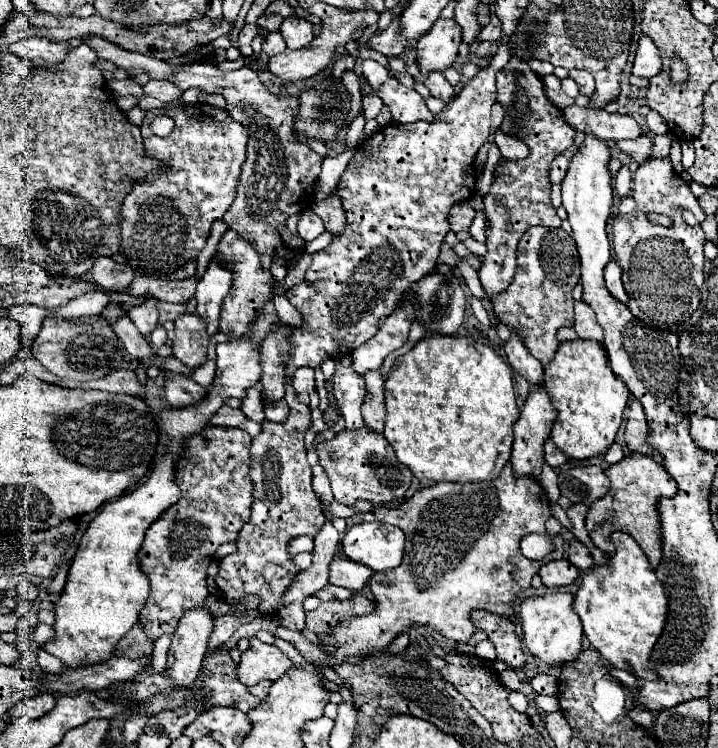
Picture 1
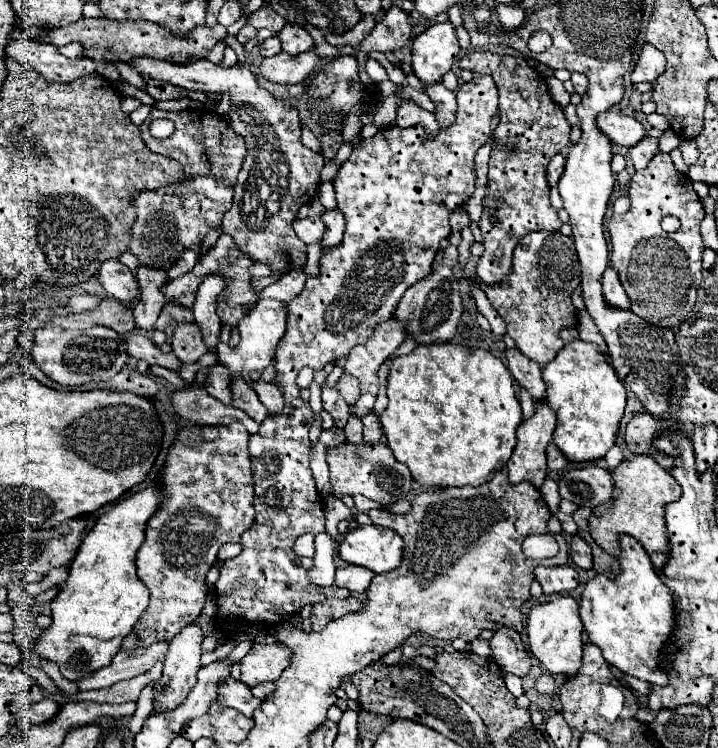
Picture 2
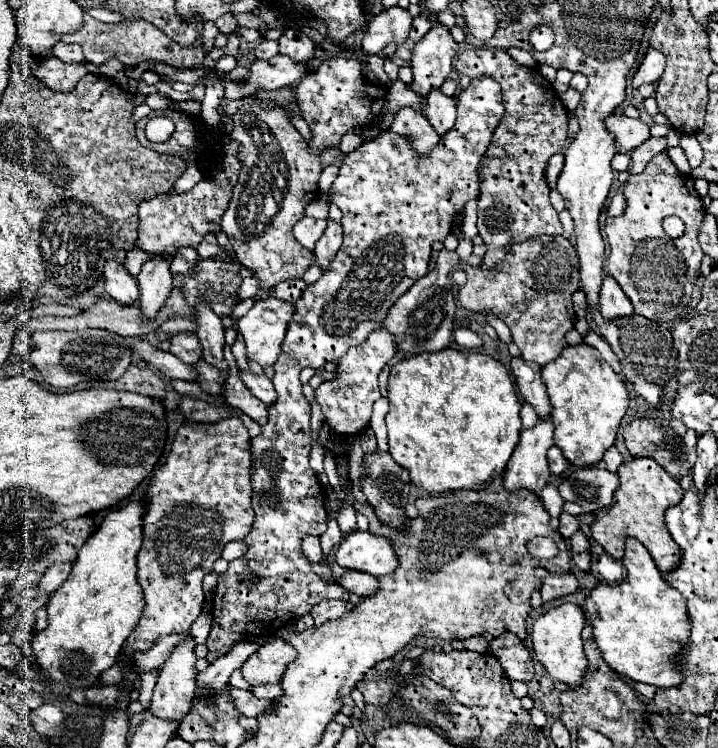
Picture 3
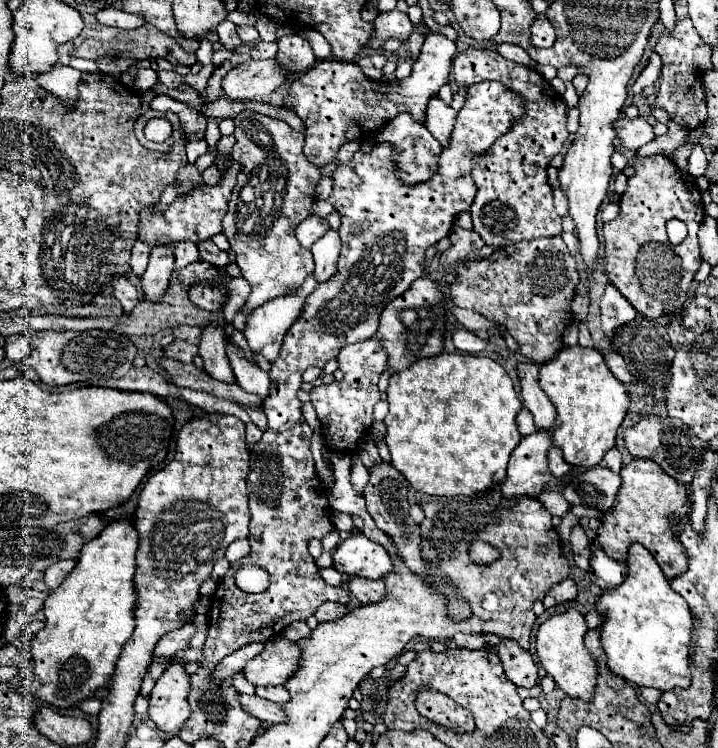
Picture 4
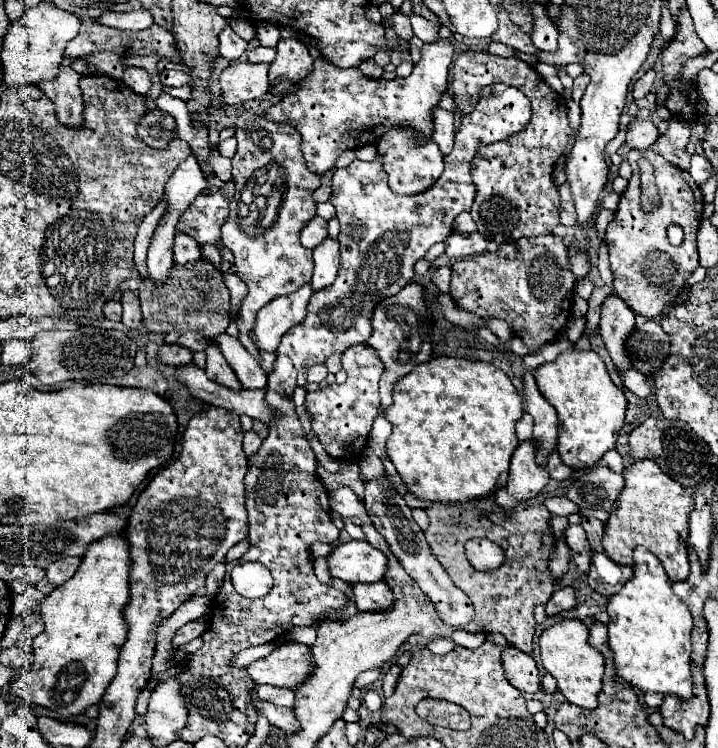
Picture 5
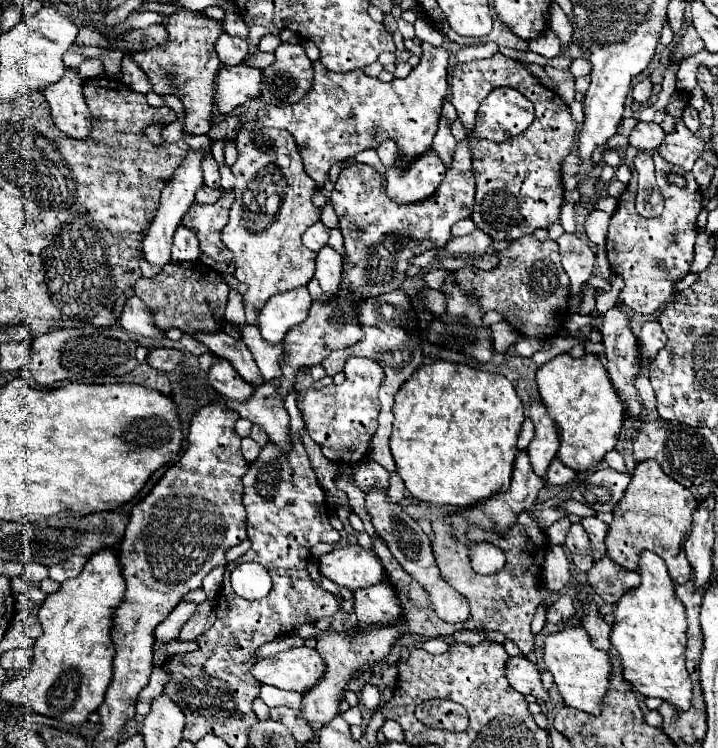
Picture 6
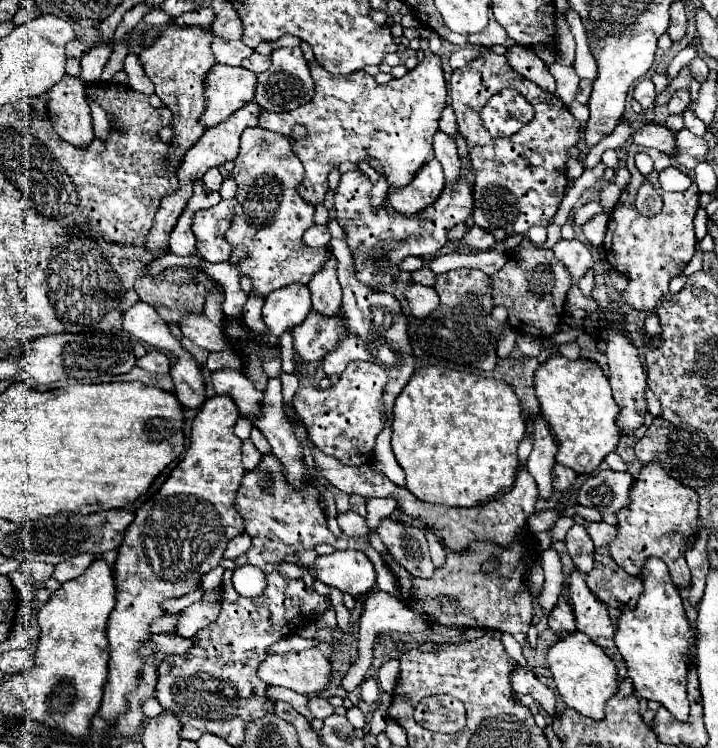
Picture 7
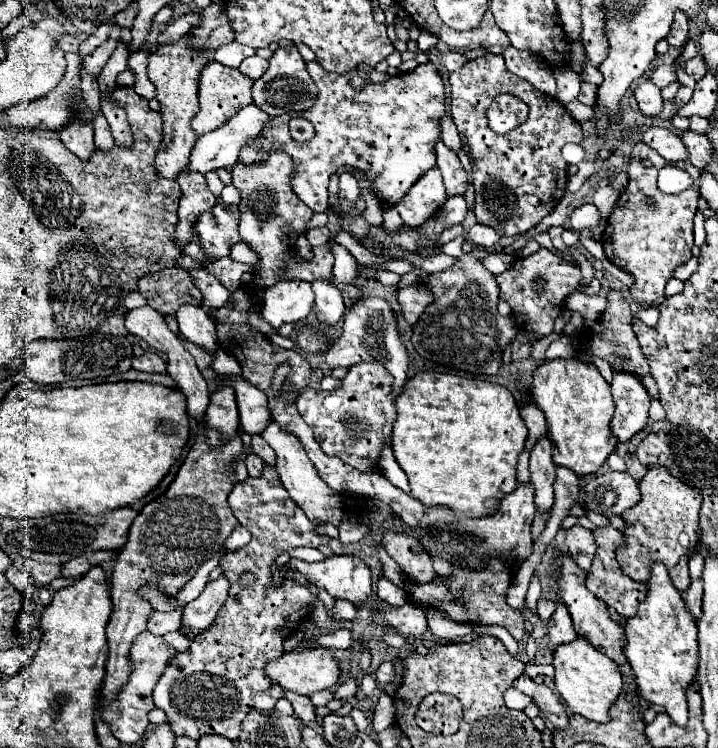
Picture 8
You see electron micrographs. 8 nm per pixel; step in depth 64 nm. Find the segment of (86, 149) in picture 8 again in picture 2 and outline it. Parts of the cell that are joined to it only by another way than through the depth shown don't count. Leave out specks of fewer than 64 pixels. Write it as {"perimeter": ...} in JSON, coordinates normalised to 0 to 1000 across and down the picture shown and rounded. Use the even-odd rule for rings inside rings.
{"perimeter":[[[25,53],[25,61],[11,61],[8,72],[28,86],[42,86],[53,99],[58,99],[64,107],[72,110],[95,110],[106,107],[114,99],[128,99],[134,96],[134,88],[141,83],[128,79],[117,79],[116,83],[100,83],[92,75],[81,70],[78,61],[64,59],[64,56],[39,56],[39,53]]]}

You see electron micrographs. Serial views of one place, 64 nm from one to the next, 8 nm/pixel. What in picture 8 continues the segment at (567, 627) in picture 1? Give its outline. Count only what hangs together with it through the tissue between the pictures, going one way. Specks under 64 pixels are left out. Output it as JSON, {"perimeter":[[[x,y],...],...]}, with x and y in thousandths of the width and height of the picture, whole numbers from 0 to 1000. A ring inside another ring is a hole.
{"perimeter":[[[802,853],[794,861],[777,864],[769,888],[774,893],[774,909],[772,909],[774,922],[786,933],[788,944],[799,955],[808,955],[819,963],[847,965],[850,963],[847,949],[858,939],[861,928],[866,925],[866,904],[861,890],[847,877],[825,866],[813,853]]]}

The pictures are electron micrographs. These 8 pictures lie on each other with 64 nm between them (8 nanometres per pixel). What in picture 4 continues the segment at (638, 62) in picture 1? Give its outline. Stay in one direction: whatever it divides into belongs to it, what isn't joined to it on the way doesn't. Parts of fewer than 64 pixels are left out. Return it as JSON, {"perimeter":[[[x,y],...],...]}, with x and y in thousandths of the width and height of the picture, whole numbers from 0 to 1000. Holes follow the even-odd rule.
{"perimeter":[[[911,70],[908,78],[905,78],[905,83],[903,83],[903,88],[894,94],[894,99],[889,102],[889,107],[883,110],[880,123],[883,123],[883,126],[894,126],[897,118],[914,112],[914,107],[919,104],[919,91],[922,91],[922,80],[919,80],[919,75]]]}

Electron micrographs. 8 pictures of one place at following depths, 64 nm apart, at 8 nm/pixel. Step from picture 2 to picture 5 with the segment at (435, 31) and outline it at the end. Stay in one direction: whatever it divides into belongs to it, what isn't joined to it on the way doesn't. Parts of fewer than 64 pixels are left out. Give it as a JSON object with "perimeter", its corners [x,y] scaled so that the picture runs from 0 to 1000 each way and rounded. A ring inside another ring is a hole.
{"perimeter":[[[610,53],[604,59],[591,59],[585,70],[588,78],[568,104],[549,104],[540,110],[532,104],[510,104],[499,91],[476,94],[440,78],[437,94],[418,110],[418,120],[370,144],[368,158],[387,166],[407,166],[415,174],[426,222],[443,235],[460,227],[479,201],[524,193],[543,171],[571,171],[579,179],[582,193],[588,193],[602,184],[602,150],[610,144],[610,136],[624,118],[624,88],[632,64],[624,53]]]}

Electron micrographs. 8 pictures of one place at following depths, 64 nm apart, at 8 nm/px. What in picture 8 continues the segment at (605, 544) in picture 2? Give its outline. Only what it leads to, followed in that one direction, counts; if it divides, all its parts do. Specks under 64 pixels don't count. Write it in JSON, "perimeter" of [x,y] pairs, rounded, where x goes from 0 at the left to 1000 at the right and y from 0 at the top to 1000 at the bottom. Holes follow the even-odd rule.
{"perimeter":[[[922,623],[903,626],[900,636],[891,642],[891,660],[894,668],[866,687],[872,695],[872,725],[858,738],[861,751],[880,775],[894,781],[905,775],[905,759],[911,757],[911,751],[922,751],[930,759],[942,789],[953,791],[961,783],[958,746],[972,735],[975,727],[972,684],[978,663],[967,652],[939,639]]]}

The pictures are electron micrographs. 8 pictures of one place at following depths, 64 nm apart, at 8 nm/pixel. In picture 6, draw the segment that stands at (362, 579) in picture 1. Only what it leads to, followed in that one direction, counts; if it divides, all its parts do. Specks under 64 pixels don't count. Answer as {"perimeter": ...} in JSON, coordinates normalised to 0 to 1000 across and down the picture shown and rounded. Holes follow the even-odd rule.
{"perimeter":[[[532,778],[493,791],[493,816],[499,824],[499,837],[504,837],[501,842],[515,837],[557,834],[563,829],[549,786]]]}

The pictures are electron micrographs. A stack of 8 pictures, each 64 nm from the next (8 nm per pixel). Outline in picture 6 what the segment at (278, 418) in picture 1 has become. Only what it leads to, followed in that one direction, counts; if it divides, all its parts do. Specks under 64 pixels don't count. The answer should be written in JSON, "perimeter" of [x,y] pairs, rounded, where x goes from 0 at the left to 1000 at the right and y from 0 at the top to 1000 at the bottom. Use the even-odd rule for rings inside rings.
{"perimeter":[[[304,441],[304,444],[273,444],[267,447],[276,457],[281,457],[284,463],[290,463],[290,468],[301,476],[309,476],[315,479],[326,495],[351,516],[357,516],[362,508],[362,495],[348,473],[348,468],[337,460],[337,455],[329,455],[323,449],[318,449],[312,441]]]}

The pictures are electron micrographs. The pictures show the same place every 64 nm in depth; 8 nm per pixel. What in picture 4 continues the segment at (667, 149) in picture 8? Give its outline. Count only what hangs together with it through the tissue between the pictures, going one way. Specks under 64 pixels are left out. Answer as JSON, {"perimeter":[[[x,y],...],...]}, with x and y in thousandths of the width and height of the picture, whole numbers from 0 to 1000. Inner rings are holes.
{"perimeter":[[[864,158],[855,166],[855,171],[858,171],[861,184],[866,187],[866,195],[880,201],[880,203],[886,203],[889,198],[894,198],[897,193],[903,193],[905,187],[914,184],[911,182],[911,171],[894,158],[883,158],[883,160]]]}

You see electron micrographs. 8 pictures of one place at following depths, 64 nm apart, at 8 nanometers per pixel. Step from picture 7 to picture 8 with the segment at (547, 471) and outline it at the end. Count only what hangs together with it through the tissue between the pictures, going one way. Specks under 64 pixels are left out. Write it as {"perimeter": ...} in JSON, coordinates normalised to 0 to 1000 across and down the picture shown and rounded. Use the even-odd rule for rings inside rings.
{"perimeter":[[[755,583],[738,610],[738,639],[744,650],[744,674],[752,687],[766,684],[772,674],[772,655],[769,647],[774,642],[774,620],[769,618],[769,591]]]}

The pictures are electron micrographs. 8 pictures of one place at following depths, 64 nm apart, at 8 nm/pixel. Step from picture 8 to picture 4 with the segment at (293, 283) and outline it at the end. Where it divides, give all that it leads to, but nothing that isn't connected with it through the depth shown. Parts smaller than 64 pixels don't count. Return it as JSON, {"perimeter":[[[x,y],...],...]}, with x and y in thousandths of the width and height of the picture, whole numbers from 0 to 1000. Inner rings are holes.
{"perimeter":[[[429,369],[421,380],[421,385],[415,385],[412,393],[407,396],[387,396],[387,401],[376,401],[370,406],[365,406],[365,412],[357,412],[348,422],[345,422],[345,433],[340,441],[340,449],[345,455],[345,465],[362,476],[368,476],[373,484],[382,484],[387,479],[390,471],[390,460],[396,447],[404,441],[404,436],[409,433],[409,428],[418,422],[421,417],[421,406],[426,401],[426,396],[440,385],[440,374],[437,369]]]}

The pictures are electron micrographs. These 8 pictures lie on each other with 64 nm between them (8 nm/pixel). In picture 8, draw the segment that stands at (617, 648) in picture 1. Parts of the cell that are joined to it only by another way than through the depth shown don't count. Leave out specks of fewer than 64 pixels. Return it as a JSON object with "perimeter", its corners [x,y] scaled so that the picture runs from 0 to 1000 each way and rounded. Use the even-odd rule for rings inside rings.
{"perimeter":[[[911,754],[908,773],[903,778],[903,799],[889,810],[889,821],[872,829],[872,853],[875,861],[869,866],[872,880],[886,901],[889,925],[905,941],[916,941],[928,949],[928,955],[944,968],[953,971],[958,965],[958,944],[955,944],[955,920],[972,904],[972,858],[969,858],[969,829],[961,824],[947,791],[936,783],[930,762],[925,754]]]}

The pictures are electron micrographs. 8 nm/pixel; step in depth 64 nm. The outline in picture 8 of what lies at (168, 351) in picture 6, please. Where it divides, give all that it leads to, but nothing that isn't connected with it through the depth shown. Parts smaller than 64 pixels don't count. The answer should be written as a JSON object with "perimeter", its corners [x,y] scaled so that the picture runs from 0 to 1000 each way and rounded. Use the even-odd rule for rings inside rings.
{"perimeter":[[[201,471],[192,479],[184,479],[184,492],[195,497],[231,497],[231,484],[217,471]]]}

